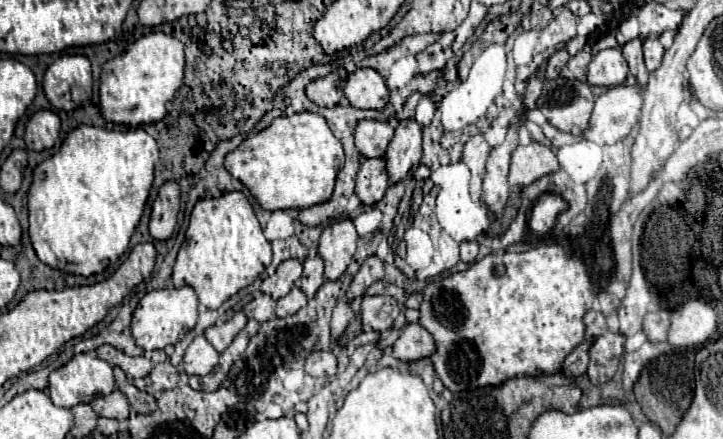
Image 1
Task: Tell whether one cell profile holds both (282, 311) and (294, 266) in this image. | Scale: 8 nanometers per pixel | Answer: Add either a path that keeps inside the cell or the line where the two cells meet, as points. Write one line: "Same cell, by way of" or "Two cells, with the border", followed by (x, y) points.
Two cells, with the border (276, 301), (279, 298), (286, 296), (296, 285), (299, 285)

